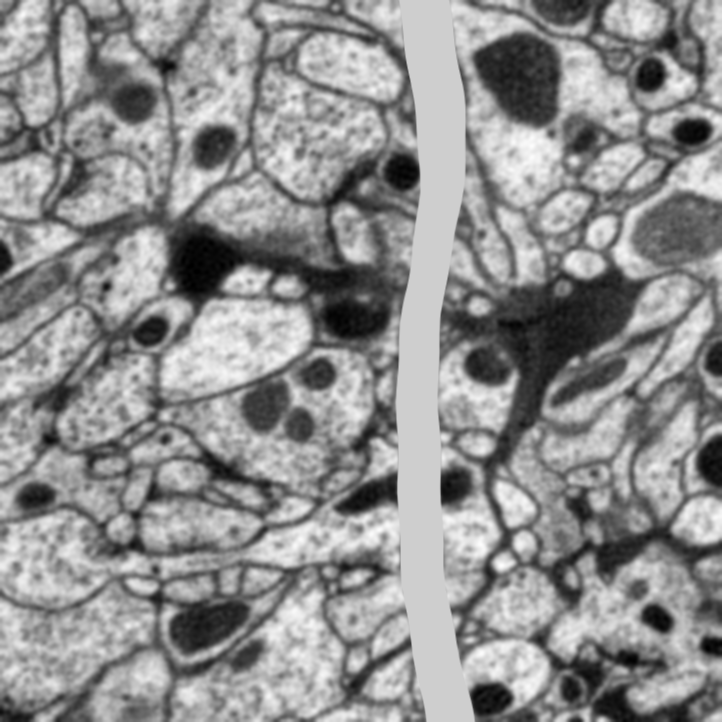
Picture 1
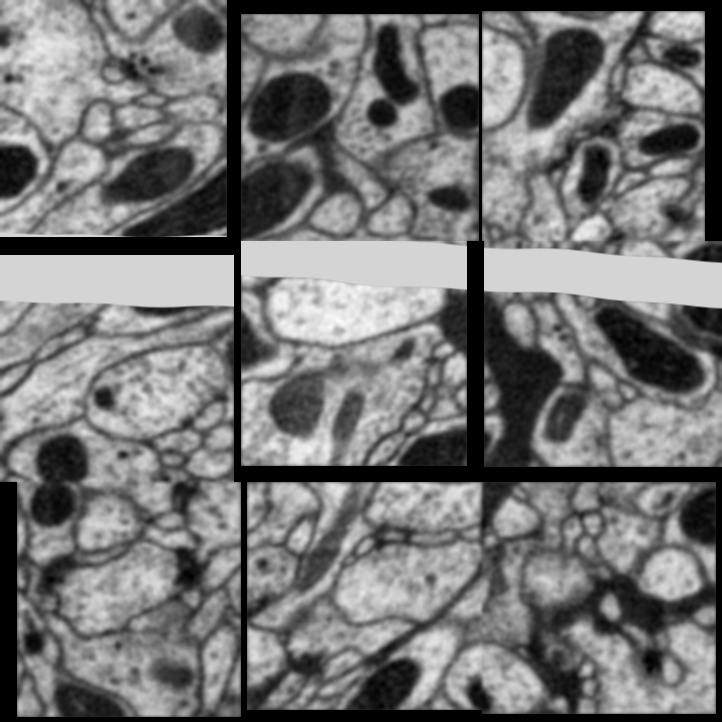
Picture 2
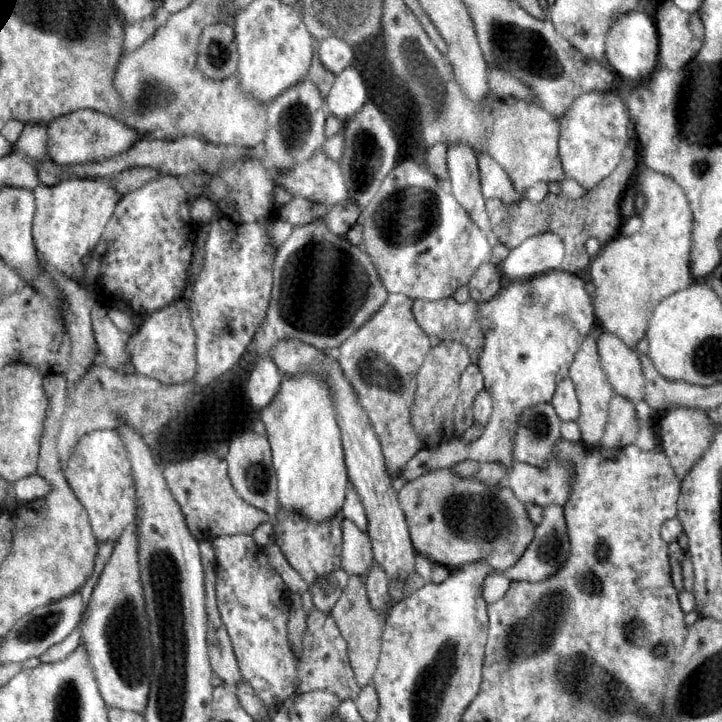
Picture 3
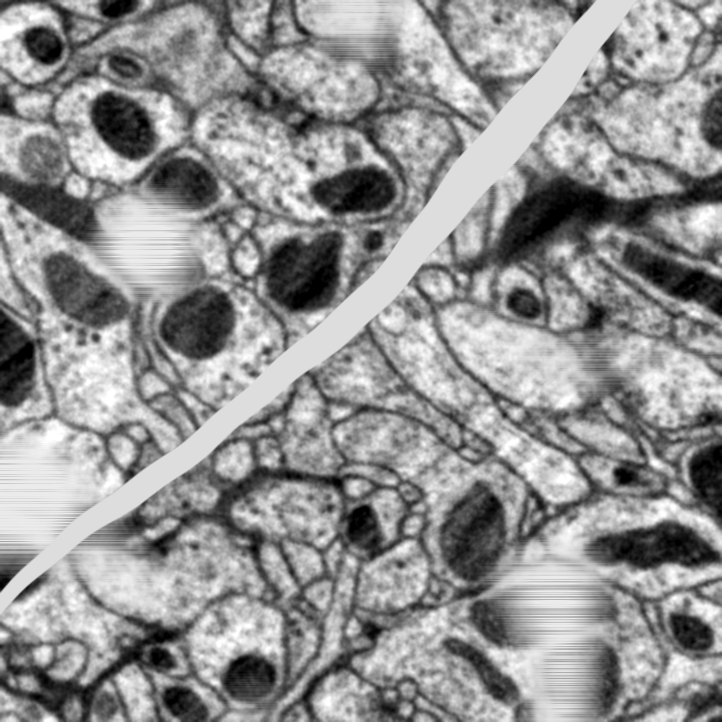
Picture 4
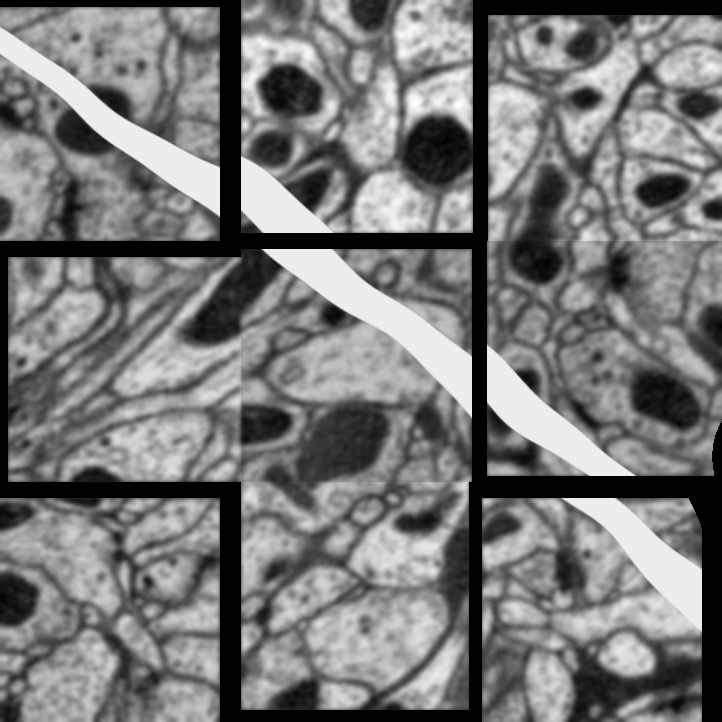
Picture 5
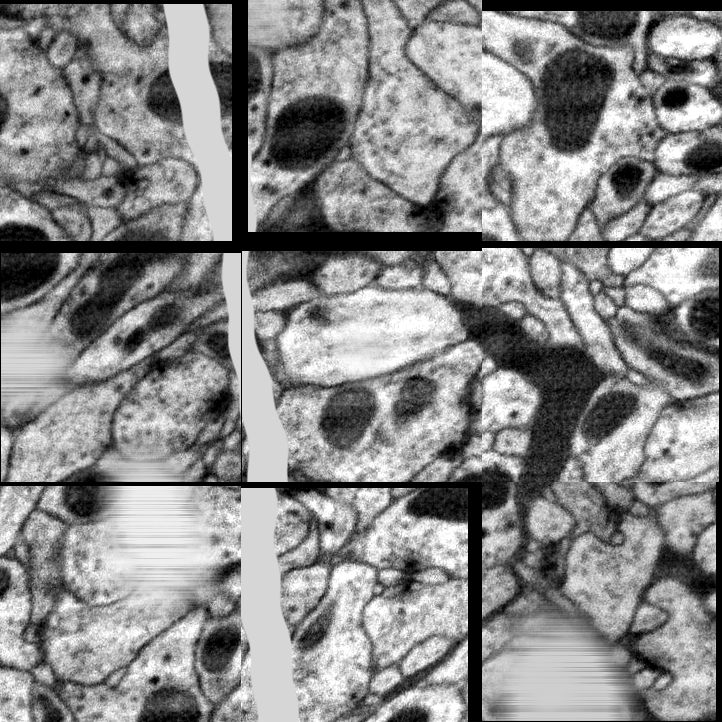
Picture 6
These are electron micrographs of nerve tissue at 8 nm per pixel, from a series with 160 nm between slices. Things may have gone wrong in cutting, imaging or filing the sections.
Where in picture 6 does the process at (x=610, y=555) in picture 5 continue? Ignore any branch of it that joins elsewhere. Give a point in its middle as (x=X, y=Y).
(x=691, y=437)

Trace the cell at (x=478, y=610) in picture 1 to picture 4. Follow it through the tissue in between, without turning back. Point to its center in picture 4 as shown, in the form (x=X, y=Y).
(x=164, y=590)

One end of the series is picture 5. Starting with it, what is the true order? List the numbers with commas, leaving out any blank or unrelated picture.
5, 2, 6, 1, 3, 4

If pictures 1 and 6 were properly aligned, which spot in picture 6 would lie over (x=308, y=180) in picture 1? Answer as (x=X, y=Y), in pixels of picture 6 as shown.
(x=408, y=167)

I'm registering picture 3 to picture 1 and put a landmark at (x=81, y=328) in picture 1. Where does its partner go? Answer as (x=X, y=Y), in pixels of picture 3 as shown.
(x=233, y=546)

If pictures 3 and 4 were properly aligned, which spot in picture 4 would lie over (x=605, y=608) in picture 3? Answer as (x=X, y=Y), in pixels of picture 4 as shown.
(x=500, y=669)

